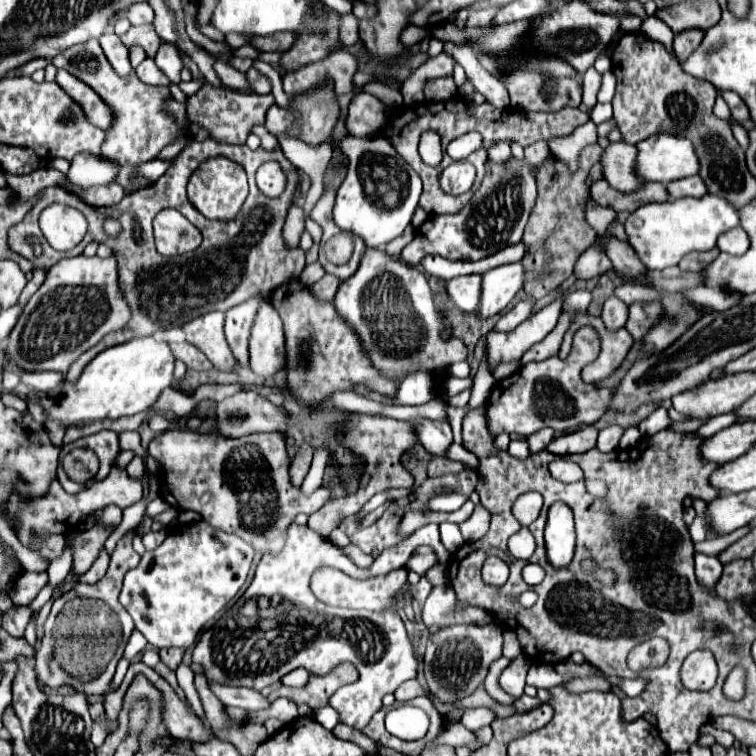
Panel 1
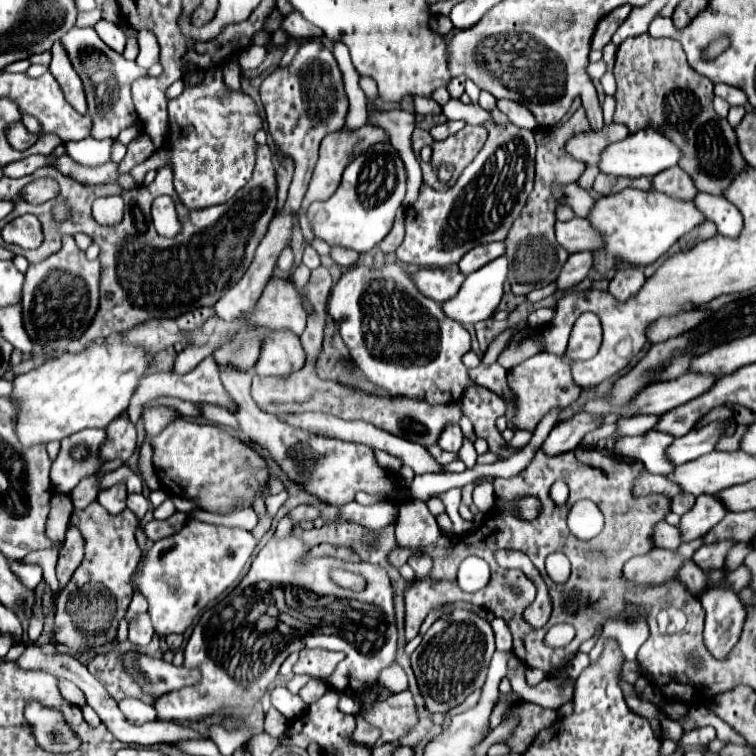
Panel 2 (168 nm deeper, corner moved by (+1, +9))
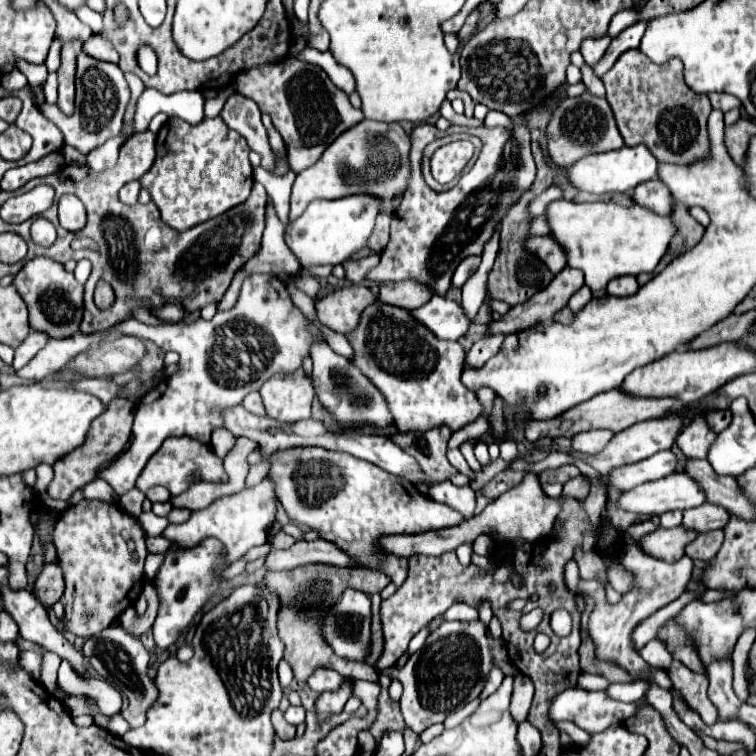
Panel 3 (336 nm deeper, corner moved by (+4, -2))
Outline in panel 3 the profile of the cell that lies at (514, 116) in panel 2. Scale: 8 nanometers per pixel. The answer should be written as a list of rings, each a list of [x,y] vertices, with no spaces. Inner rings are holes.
[[[489,111],[487,117],[485,117],[485,121],[483,121],[483,125],[485,127],[497,127],[497,125],[505,127],[505,125],[511,125],[511,117],[507,117],[501,111]]]

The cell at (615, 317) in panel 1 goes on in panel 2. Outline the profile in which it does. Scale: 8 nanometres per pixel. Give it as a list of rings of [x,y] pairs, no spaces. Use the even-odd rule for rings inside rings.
[[[626,270],[626,272],[616,272],[616,276],[610,280],[608,292],[618,300],[626,302],[632,296],[638,294],[638,290],[644,286],[646,276],[642,270]]]

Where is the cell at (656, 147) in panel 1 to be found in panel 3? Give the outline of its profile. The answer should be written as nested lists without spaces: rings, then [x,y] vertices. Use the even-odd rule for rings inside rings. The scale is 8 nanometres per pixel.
[[[637,145],[637,147],[621,147],[615,151],[607,151],[607,153],[597,153],[597,155],[587,155],[583,159],[579,159],[575,165],[567,167],[567,181],[571,187],[579,189],[579,191],[587,191],[587,193],[595,193],[595,195],[603,195],[603,193],[631,193],[639,183],[649,181],[657,175],[657,159],[651,155],[651,151],[647,151],[645,145]]]

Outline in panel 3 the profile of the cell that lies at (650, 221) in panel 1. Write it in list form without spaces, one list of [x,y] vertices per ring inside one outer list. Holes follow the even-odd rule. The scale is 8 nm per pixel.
[[[557,199],[549,203],[545,215],[549,223],[549,235],[553,235],[553,239],[563,247],[567,255],[567,265],[577,267],[585,273],[585,285],[591,291],[605,289],[611,279],[621,275],[653,273],[675,233],[675,225],[671,223],[669,217],[655,215],[653,211],[647,211],[645,207],[639,205],[621,207],[615,203],[571,203],[567,199]]]

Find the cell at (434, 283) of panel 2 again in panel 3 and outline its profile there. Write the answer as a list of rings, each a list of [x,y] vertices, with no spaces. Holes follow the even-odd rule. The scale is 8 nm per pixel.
[[[397,281],[397,283],[385,283],[379,287],[379,295],[377,301],[387,303],[387,305],[395,305],[401,309],[415,309],[421,307],[431,293],[427,293],[425,287],[419,287],[419,283],[411,283],[411,281]]]

